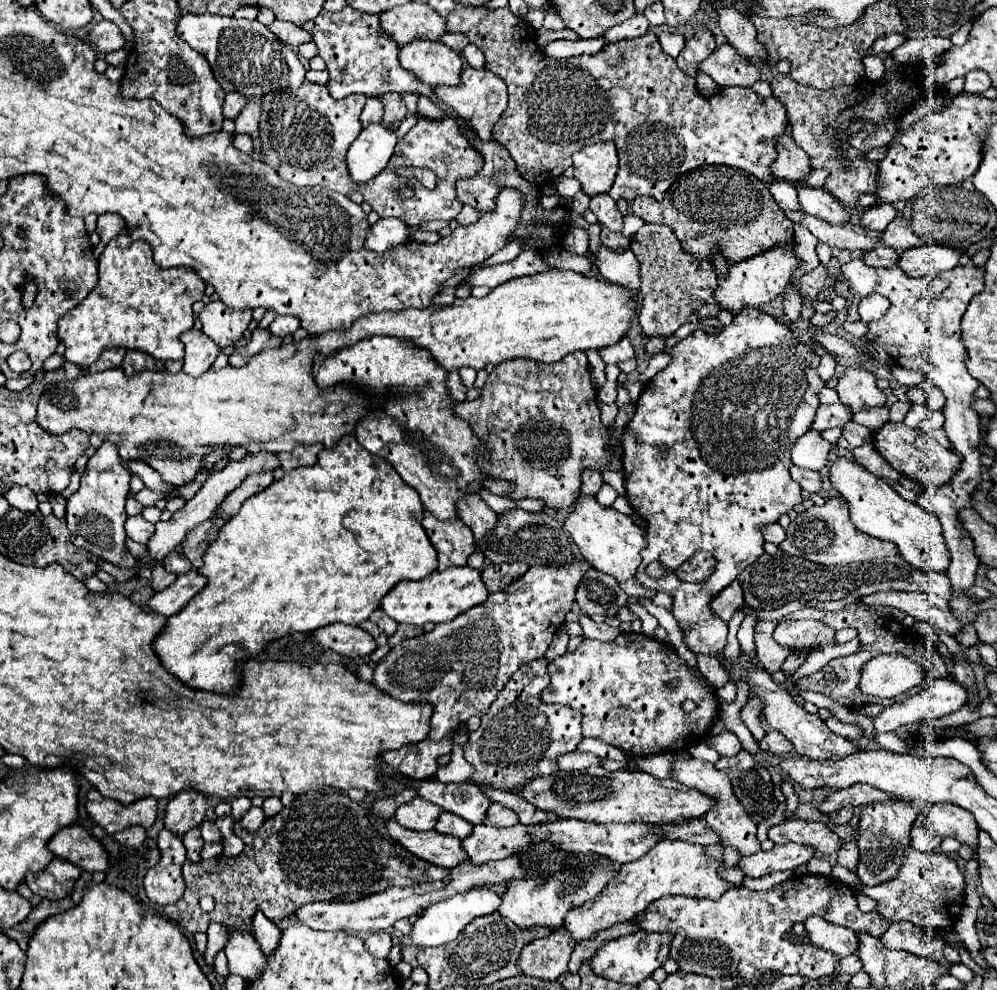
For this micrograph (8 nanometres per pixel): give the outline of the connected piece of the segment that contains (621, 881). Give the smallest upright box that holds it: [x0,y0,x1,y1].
[563,840,729,944]

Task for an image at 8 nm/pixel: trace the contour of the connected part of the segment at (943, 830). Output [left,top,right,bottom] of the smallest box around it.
[921,804,979,846]

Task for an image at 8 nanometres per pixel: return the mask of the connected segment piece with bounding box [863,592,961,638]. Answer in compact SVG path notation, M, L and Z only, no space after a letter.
M877 592L863 598L865 604L885 604L899 608L913 616L915 620L923 620L935 624L943 634L955 638L957 630L961 630L959 618L949 610L947 600L941 600L935 594L927 592Z

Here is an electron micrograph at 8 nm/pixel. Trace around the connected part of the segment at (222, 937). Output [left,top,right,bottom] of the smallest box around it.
[205,924,227,968]

